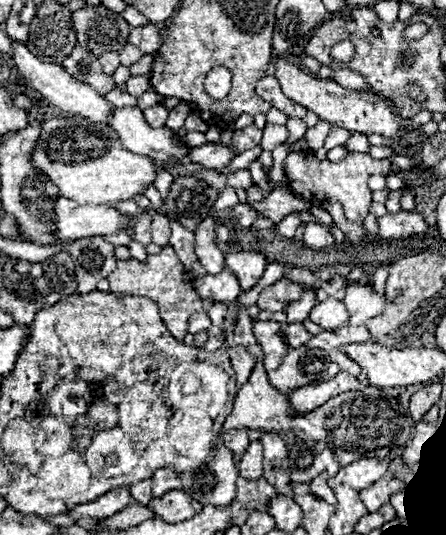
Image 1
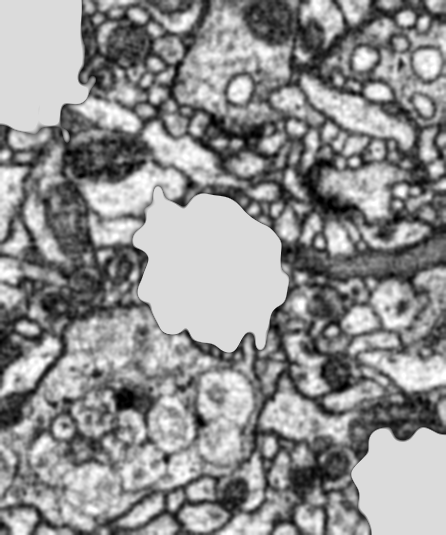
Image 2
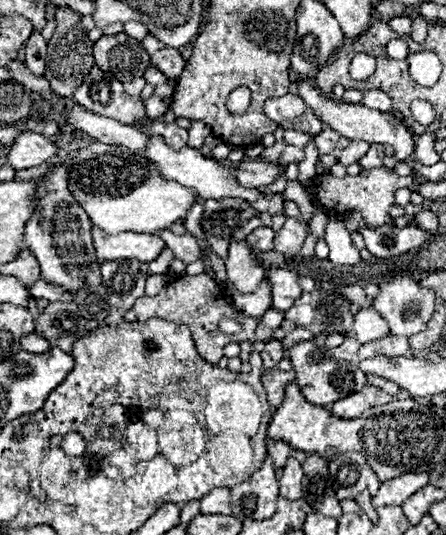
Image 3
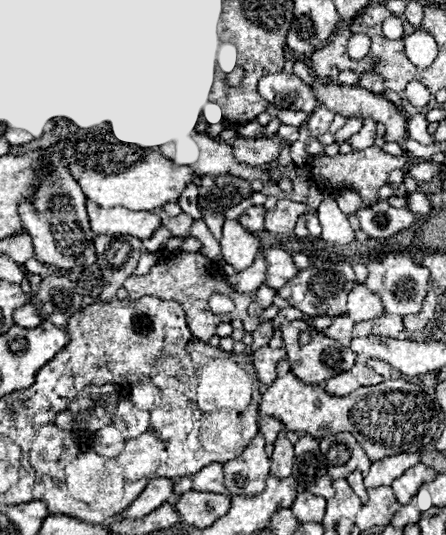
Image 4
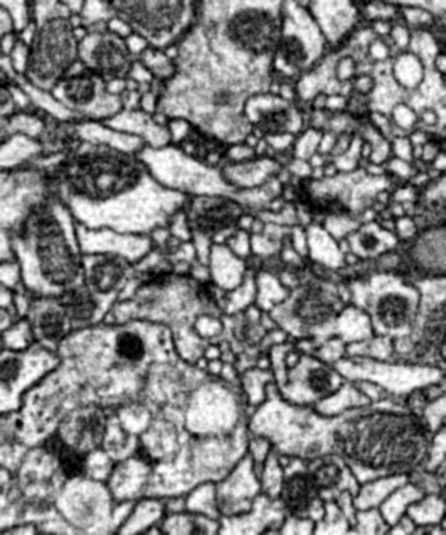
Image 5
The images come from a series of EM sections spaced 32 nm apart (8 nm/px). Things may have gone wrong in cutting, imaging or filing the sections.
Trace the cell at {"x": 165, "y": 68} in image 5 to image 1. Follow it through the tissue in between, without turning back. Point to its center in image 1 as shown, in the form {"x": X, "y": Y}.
{"x": 149, "y": 40}

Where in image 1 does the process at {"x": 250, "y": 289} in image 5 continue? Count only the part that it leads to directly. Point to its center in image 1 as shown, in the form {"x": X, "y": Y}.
{"x": 225, "y": 289}

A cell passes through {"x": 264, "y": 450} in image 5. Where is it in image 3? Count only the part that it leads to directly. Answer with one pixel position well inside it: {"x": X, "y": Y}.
{"x": 280, "y": 451}

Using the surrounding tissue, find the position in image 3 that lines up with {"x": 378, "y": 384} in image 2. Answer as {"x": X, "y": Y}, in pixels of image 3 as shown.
{"x": 385, "y": 390}

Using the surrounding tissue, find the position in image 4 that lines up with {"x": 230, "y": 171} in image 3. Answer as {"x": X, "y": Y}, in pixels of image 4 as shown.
{"x": 224, "y": 148}

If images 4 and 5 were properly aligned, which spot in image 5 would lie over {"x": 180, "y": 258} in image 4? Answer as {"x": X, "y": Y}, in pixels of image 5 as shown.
{"x": 167, "y": 281}

